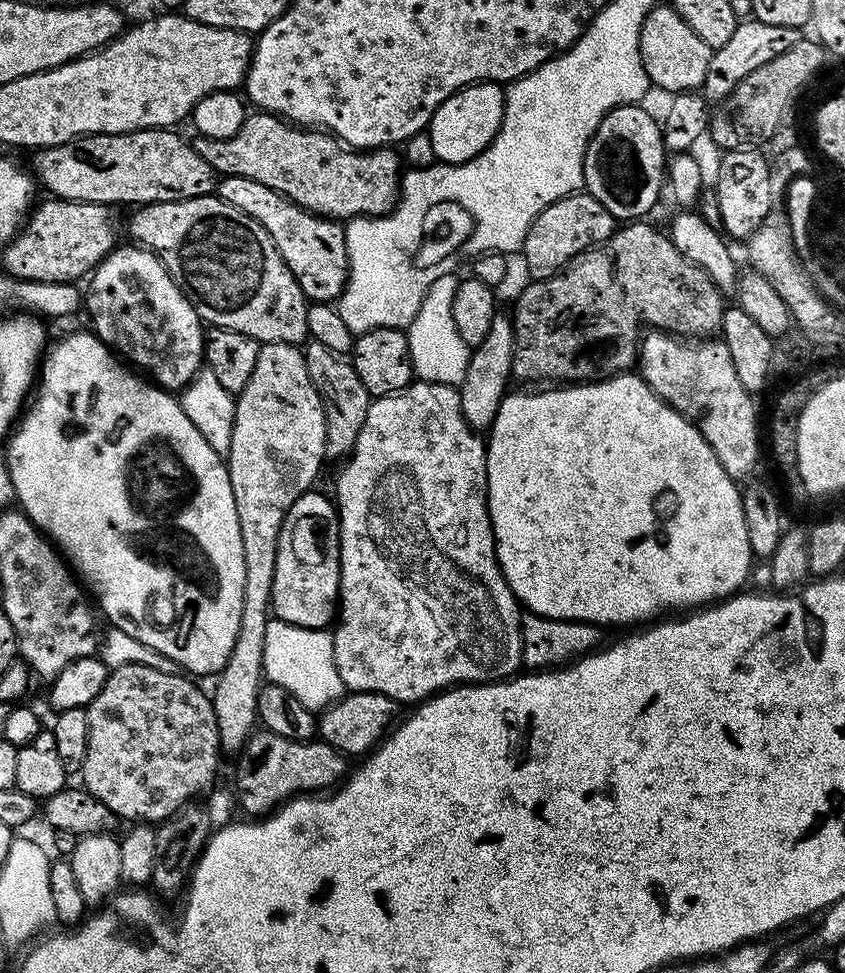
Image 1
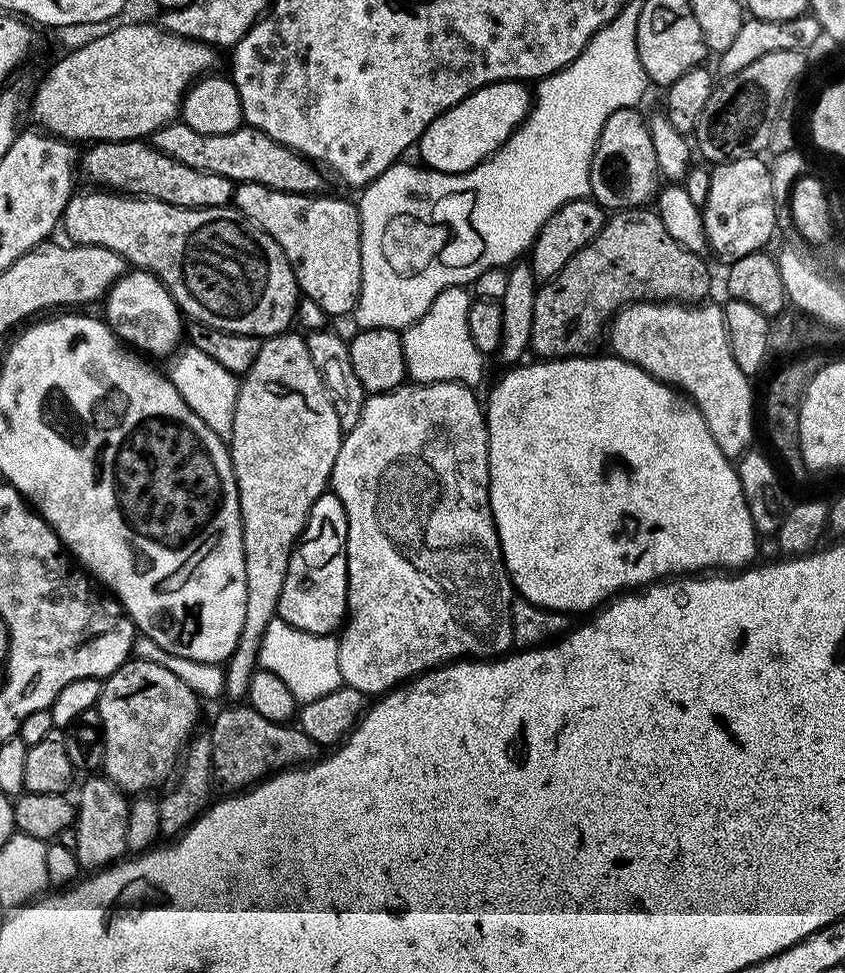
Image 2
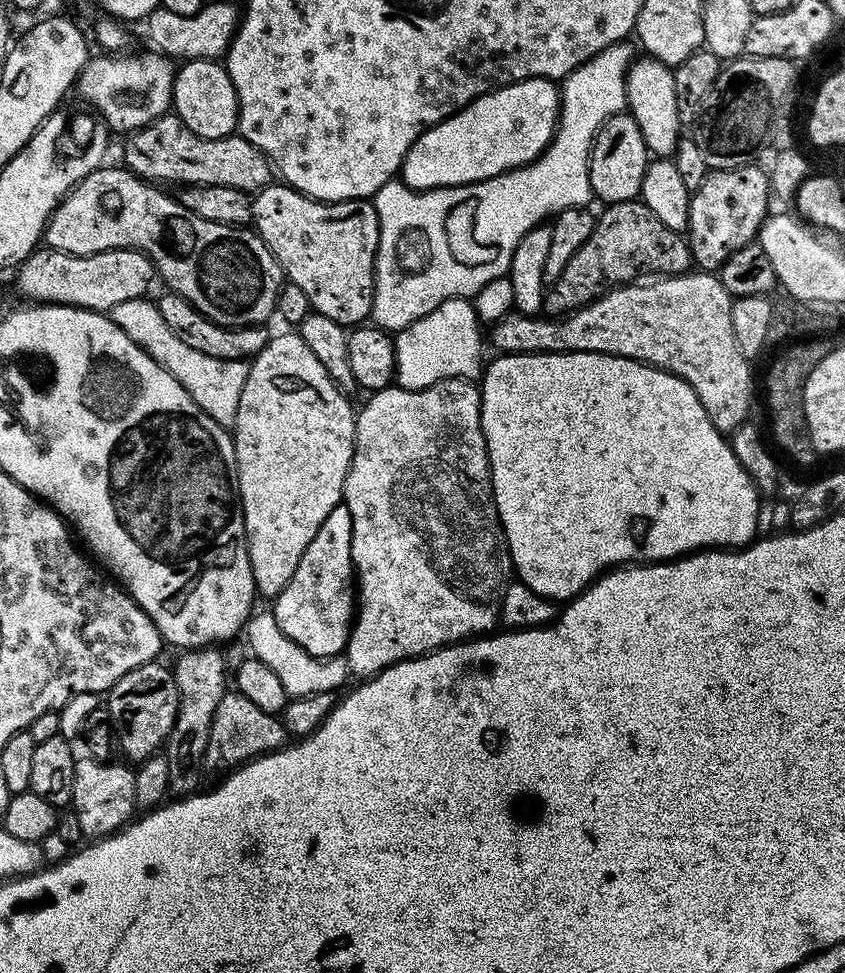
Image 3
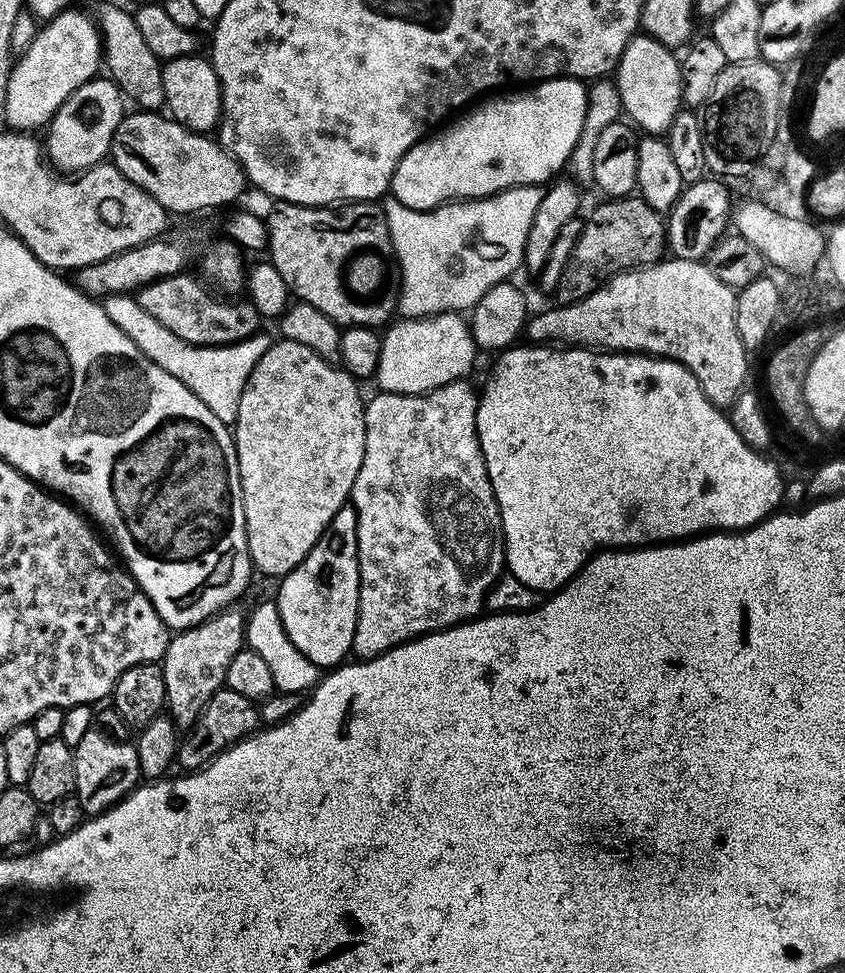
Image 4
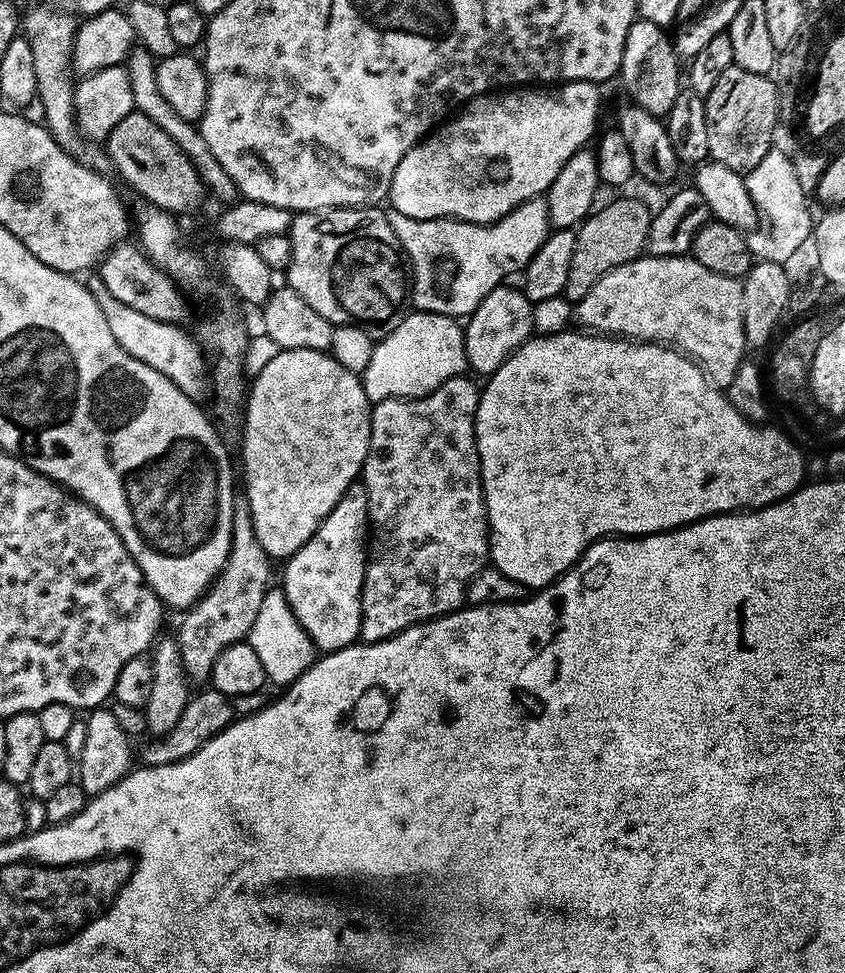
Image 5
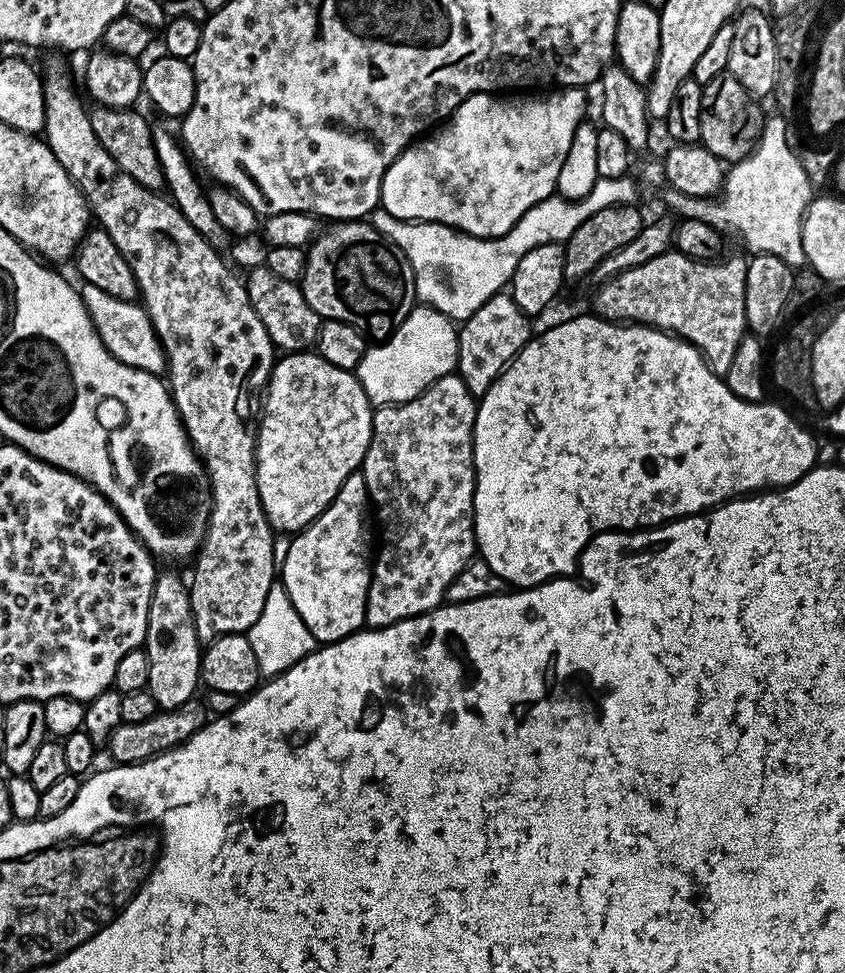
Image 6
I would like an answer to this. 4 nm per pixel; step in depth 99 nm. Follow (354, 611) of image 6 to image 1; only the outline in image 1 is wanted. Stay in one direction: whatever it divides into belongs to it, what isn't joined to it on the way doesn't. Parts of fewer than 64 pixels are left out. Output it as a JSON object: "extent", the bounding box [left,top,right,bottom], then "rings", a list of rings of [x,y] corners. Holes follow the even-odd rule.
{"extent":[270,491,340,630],"rings":[[[316,491],[302,493],[290,506],[280,527],[270,612],[287,624],[324,630],[338,616],[340,518],[337,505]]]}

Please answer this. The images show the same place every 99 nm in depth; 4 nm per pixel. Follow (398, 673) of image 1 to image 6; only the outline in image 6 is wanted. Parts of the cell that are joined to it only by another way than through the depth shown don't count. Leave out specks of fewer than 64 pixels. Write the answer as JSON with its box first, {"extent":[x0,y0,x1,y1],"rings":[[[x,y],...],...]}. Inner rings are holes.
{"extent":[362,374,478,629],"rings":[[[453,374],[450,376],[443,376],[438,378],[438,382],[434,382],[428,389],[426,389],[422,395],[418,398],[414,398],[410,402],[405,404],[386,404],[377,407],[372,413],[372,441],[370,446],[366,450],[364,455],[364,462],[362,465],[362,471],[364,474],[364,481],[368,487],[368,498],[371,507],[374,509],[374,516],[380,519],[380,553],[375,553],[374,563],[372,565],[372,581],[368,587],[368,597],[366,598],[366,610],[364,611],[364,623],[369,629],[385,628],[391,624],[397,624],[399,620],[405,620],[411,616],[420,616],[424,612],[433,612],[434,609],[441,607],[445,603],[448,587],[450,582],[454,582],[454,578],[458,578],[458,574],[462,574],[462,570],[471,562],[471,560],[477,555],[476,550],[476,531],[474,530],[474,490],[476,489],[476,468],[472,465],[472,435],[474,434],[474,422],[476,421],[476,406],[478,400],[470,394],[470,390],[466,386],[466,382],[462,382],[462,378],[459,374]]]}

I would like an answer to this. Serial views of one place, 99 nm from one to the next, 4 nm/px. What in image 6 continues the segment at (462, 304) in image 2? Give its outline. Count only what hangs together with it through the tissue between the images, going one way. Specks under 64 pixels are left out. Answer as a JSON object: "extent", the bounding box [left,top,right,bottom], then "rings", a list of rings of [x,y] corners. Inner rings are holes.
{"extent":[358,306,459,405],"rings":[[[417,306],[387,340],[365,351],[358,369],[360,384],[373,405],[405,404],[422,395],[438,378],[457,371],[459,349],[457,325],[438,310]]]}

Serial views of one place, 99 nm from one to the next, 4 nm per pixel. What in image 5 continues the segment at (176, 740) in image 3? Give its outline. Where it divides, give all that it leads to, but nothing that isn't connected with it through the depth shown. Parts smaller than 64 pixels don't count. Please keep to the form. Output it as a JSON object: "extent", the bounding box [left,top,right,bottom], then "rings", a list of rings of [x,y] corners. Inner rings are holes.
{"extent":[174,506,270,681],"rings":[[[237,506],[232,523],[232,545],[224,569],[204,597],[181,615],[184,617],[180,620],[180,629],[174,632],[174,639],[182,654],[184,673],[189,681],[207,681],[211,677],[214,662],[218,662],[218,654],[222,654],[226,646],[247,641],[254,618],[258,618],[262,598],[270,587],[268,564],[270,557],[264,553],[254,534],[252,515],[247,507]]]}

